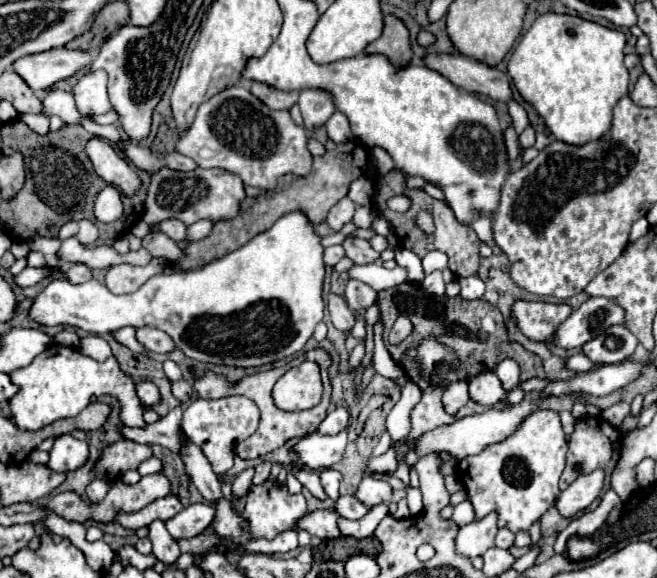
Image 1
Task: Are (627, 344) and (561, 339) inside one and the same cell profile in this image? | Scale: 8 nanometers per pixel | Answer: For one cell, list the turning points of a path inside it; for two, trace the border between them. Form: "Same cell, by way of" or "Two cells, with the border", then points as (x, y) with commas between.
Two cells, with the border (581, 348), (590, 339), (595, 339), (600, 333), (607, 331), (608, 327), (616, 325), (625, 326)

